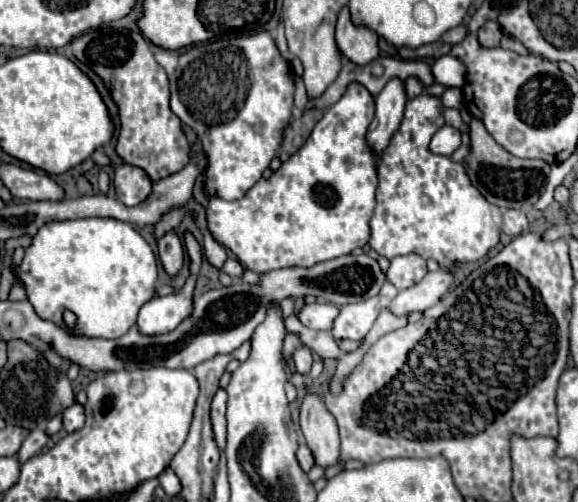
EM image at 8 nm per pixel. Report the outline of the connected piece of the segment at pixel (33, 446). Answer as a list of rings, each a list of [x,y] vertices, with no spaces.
[[[34,429],[34,431],[26,437],[26,441],[22,443],[22,449],[18,451],[18,461],[24,463],[24,461],[28,461],[30,457],[34,457],[36,453],[40,453],[40,449],[46,445],[46,441],[48,441],[48,433],[46,433],[44,429]]]

